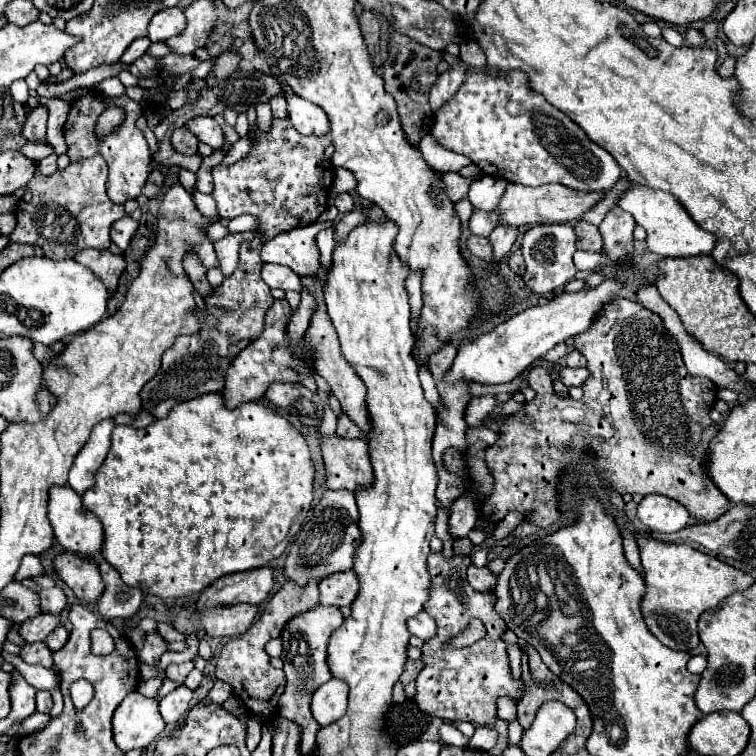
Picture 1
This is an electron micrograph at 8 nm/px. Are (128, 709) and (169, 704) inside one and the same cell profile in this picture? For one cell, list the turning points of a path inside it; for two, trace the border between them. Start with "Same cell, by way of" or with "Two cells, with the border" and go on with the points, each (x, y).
Two cells, with the border (159, 700), (159, 712), (162, 716), (162, 719), (164, 719), (164, 721), (167, 723), (168, 728)

